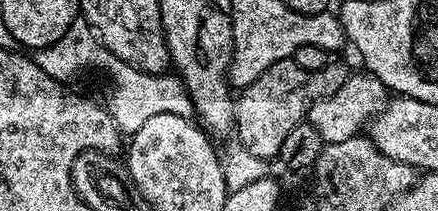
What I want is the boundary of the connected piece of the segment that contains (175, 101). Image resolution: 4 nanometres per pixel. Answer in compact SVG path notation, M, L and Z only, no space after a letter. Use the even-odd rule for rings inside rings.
M77 18L70 30L66 30L66 34L58 38L58 42L39 49L34 59L39 68L46 70L46 74L61 82L69 82L68 80L74 79L87 68L108 76L106 107L110 118L116 123L116 129L125 137L131 138L142 127L142 122L146 122L146 118L154 118L154 114L178 114L186 117L193 115L192 99L179 75L144 72L118 58L82 18Z

